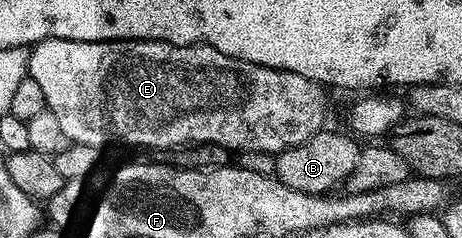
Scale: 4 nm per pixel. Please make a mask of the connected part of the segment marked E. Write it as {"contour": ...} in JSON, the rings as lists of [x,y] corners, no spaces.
{"contour":[[[45,39],[30,46],[27,55],[27,75],[41,87],[41,95],[45,95],[46,112],[55,116],[55,125],[64,133],[70,144],[87,144],[103,147],[110,141],[119,145],[140,145],[143,149],[171,149],[194,147],[196,145],[220,145],[240,154],[245,152],[265,152],[278,155],[287,149],[305,143],[323,128],[323,120],[327,117],[327,93],[324,86],[313,79],[305,79],[305,75],[297,75],[293,71],[265,67],[257,63],[249,63],[241,59],[233,59],[229,55],[221,55],[213,47],[205,44],[170,45],[164,41],[70,41],[69,39]]]}

